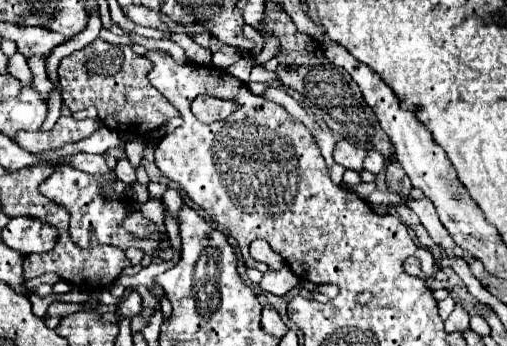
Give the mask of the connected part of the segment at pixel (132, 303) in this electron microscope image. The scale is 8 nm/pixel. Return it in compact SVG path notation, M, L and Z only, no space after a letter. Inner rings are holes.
M133 289L129 295L125 295L125 299L119 303L119 315L123 313L125 315L125 311L129 313L129 317L133 315L133 313L137 313L141 309L141 295ZM133 311L133 313L131 313Z

